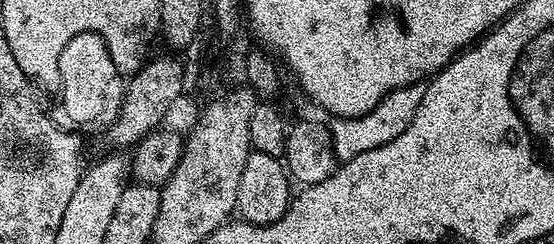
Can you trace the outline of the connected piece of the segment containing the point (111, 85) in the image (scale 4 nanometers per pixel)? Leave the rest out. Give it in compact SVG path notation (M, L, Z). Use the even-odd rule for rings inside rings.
M95 32L76 34L60 50L58 59L58 84L62 88L60 103L69 108L70 116L79 123L79 129L99 128L105 130L120 114L126 100L124 74L112 62L112 54L104 38Z

